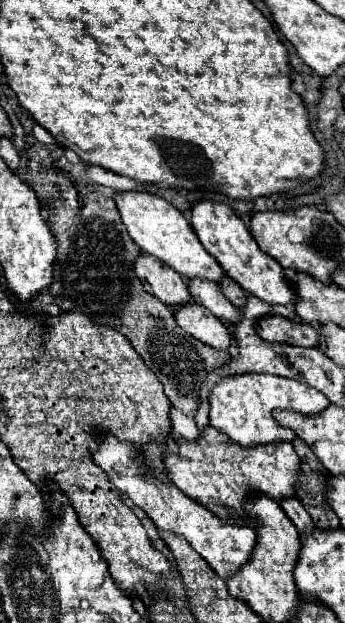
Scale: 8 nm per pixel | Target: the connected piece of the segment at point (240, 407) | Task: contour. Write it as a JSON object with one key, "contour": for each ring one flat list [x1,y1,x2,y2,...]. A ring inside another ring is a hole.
{"contour":[[245,374,245,376,225,376,221,378,209,394,209,424,225,432,231,440,241,446,269,444,275,440,293,440,295,434,281,426,273,418,273,410,295,410,301,414,319,414,329,406,329,400,305,382,295,382,291,378,273,374]]}

